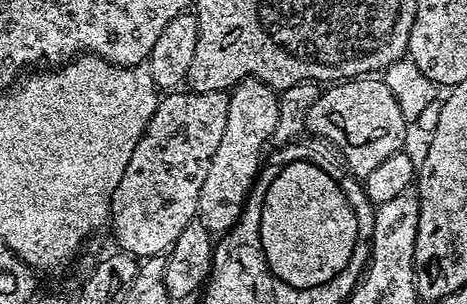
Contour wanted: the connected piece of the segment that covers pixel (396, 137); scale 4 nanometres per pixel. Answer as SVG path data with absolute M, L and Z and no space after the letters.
M360 77L340 81L328 86L317 97L317 101L309 109L306 130L312 136L329 141L343 155L343 160L351 168L351 174L356 177L366 177L385 161L385 157L393 157L393 153L404 150L403 142L407 139L407 127L409 121L401 113L401 105L397 105L397 97L393 97L386 82L379 77Z

